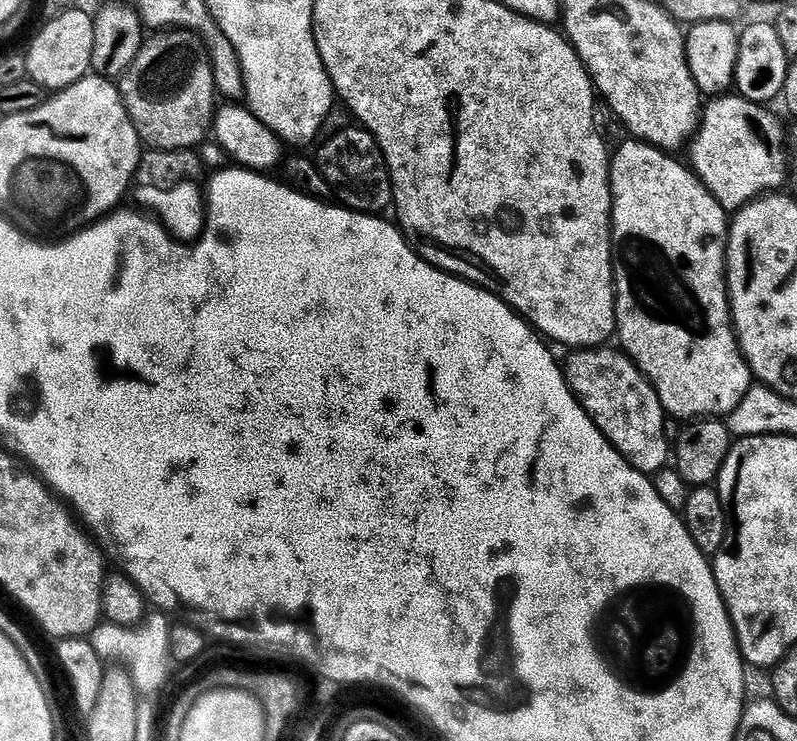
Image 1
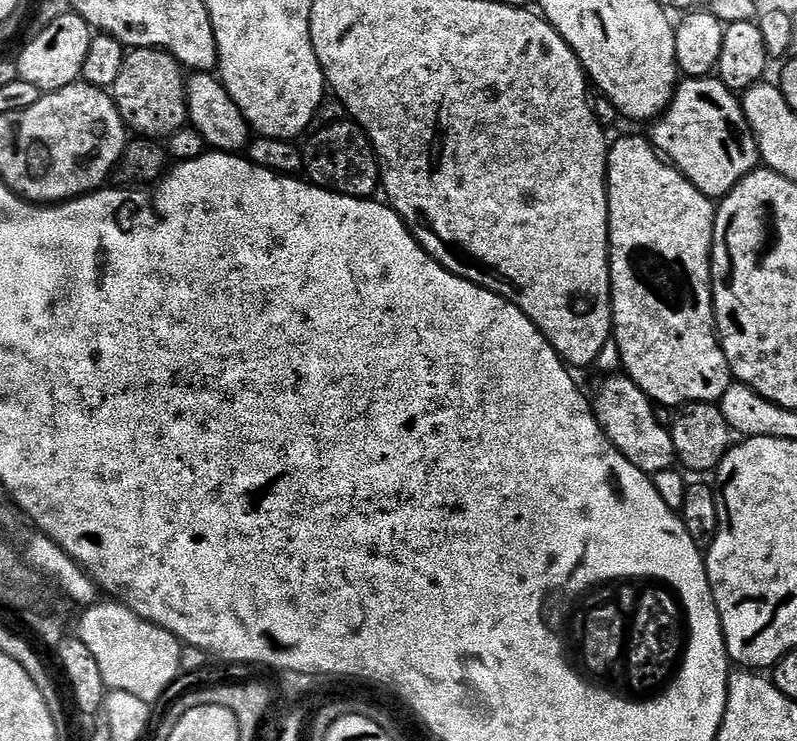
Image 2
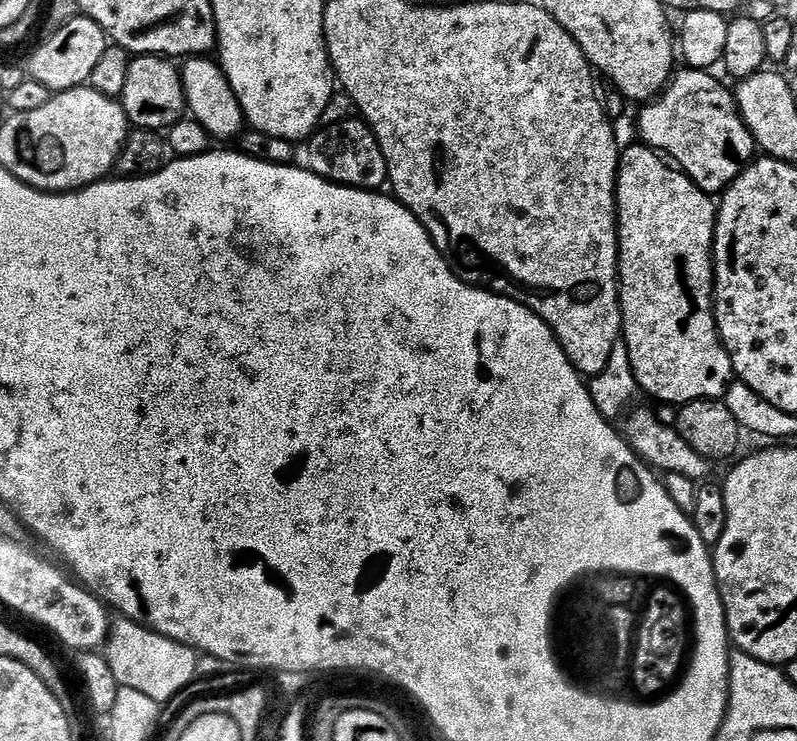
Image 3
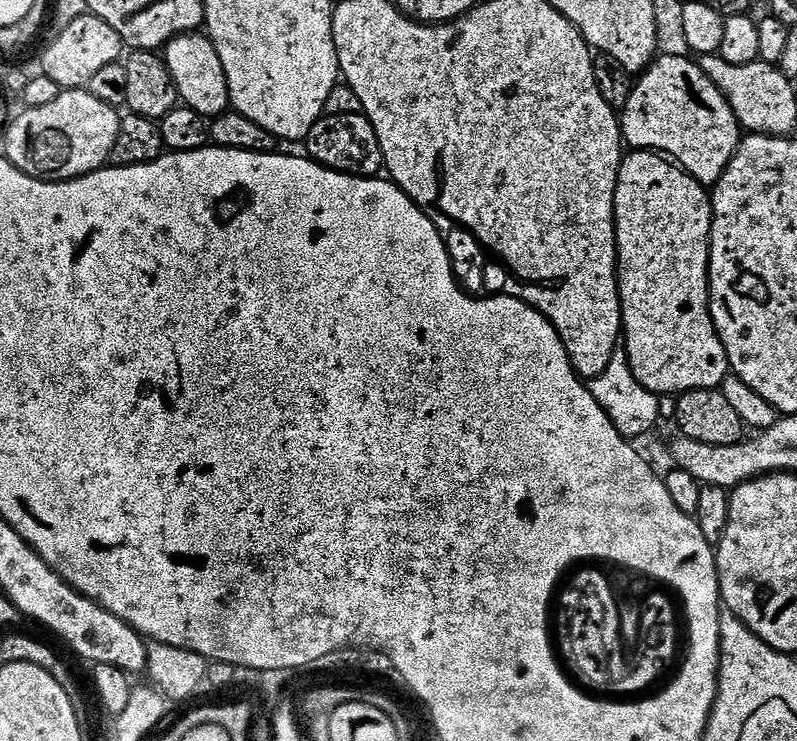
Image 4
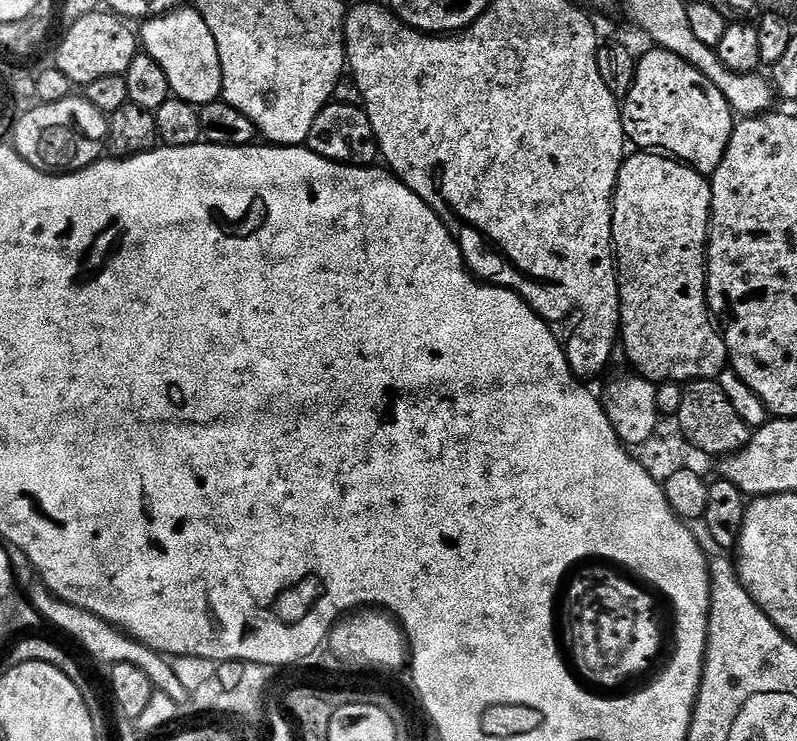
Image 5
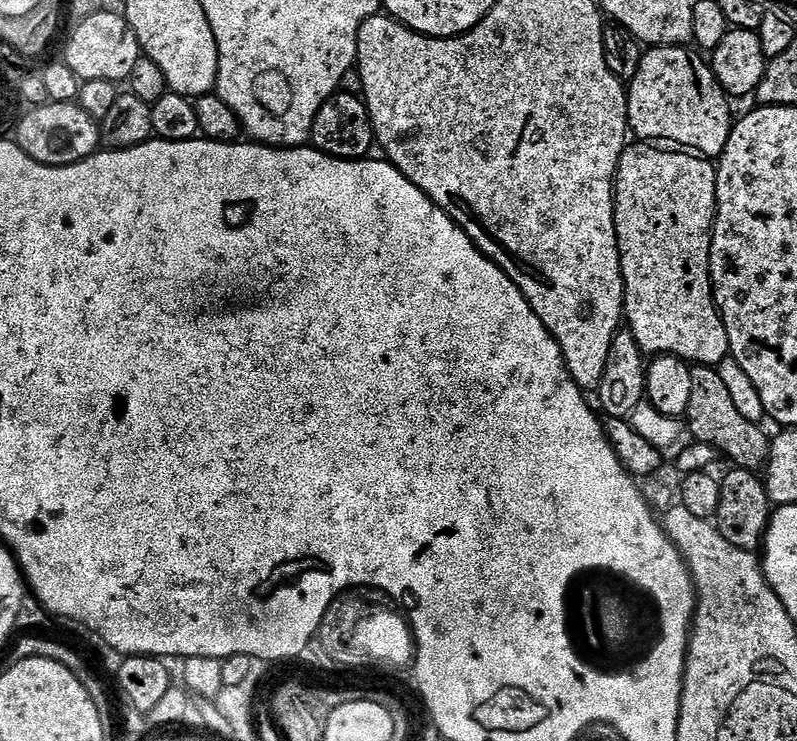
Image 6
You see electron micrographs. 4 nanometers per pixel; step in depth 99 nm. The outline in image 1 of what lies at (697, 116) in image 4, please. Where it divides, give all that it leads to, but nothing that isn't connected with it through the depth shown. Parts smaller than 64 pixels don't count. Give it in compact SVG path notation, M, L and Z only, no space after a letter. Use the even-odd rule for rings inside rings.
M735 94L717 95L708 105L703 105L702 115L699 117L700 129L692 140L691 171L700 177L700 183L707 188L708 193L726 210L735 210L742 204L755 199L760 194L762 176L756 170L756 136L762 131L760 124L752 121L754 106L749 100L742 99ZM717 99L717 100L716 100ZM704 112L704 117L703 116ZM754 140L754 146L752 146ZM750 148L754 148L750 152ZM752 156L752 158L750 158ZM752 162L752 166L750 166ZM758 180L758 182L756 182Z

